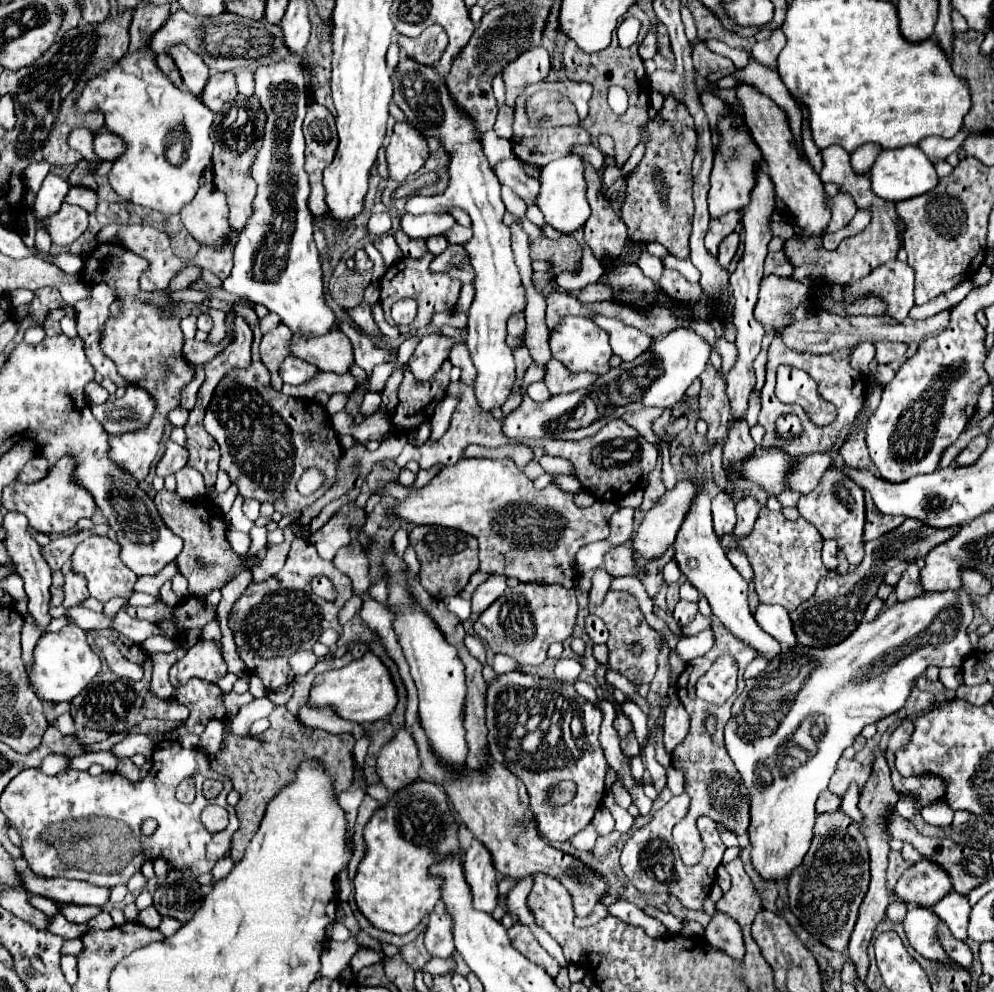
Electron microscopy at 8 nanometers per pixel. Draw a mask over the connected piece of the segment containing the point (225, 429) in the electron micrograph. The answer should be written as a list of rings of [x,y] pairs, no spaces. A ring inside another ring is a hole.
[[[262,361],[232,375],[236,377],[228,375],[222,379],[204,417],[206,431],[214,435],[222,451],[220,469],[228,471],[242,497],[258,499],[260,503],[270,501],[282,515],[308,507],[334,483],[336,461],[342,455],[342,449],[338,453],[338,437],[330,425],[326,409],[322,415],[318,403],[308,407],[304,399],[294,399],[282,391],[274,391],[270,385],[270,373]],[[310,467],[316,467],[324,475],[324,483],[310,497],[302,497],[296,491],[296,483]]]

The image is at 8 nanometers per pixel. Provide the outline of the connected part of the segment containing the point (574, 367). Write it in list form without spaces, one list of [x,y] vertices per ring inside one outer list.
[[[562,317],[558,327],[554,331],[550,331],[548,345],[550,345],[552,357],[558,359],[572,373],[590,371],[594,375],[604,375],[610,371],[608,361],[612,357],[612,347],[610,347],[608,335],[606,335],[606,331],[596,327],[588,317]]]

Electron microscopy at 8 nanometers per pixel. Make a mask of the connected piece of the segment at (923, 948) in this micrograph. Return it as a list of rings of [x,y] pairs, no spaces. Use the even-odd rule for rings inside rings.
[[[910,905],[908,907],[908,915],[904,919],[904,931],[906,931],[906,937],[908,937],[910,945],[922,957],[950,963],[950,961],[946,961],[948,955],[942,949],[942,945],[938,941],[938,935],[936,935],[938,923],[940,923],[940,919],[930,907]]]

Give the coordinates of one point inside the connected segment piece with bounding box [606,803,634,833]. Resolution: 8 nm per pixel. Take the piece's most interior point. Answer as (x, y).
(623, 820)

